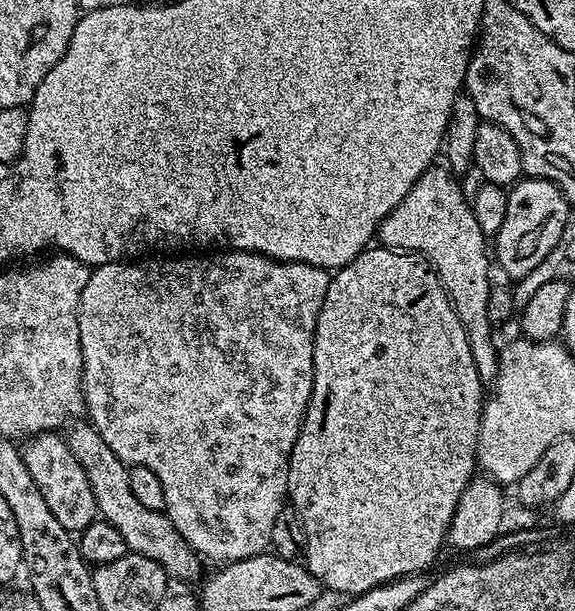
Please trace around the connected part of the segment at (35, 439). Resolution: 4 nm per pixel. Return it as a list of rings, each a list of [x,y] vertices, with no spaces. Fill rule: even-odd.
[[[45,431],[41,435],[32,436],[23,447],[25,464],[35,485],[39,485],[39,493],[43,493],[43,501],[47,501],[59,525],[71,533],[79,533],[98,518],[97,502],[95,493],[91,493],[87,473],[83,473],[83,465],[75,461],[75,453],[71,453],[68,442],[59,436],[57,431]]]

